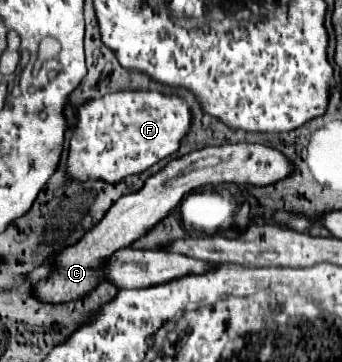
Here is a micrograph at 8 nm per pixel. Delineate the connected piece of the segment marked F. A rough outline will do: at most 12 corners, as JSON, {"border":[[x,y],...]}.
{"border":[[120,90],[76,108],[66,178],[118,184],[178,152],[192,110]]}

